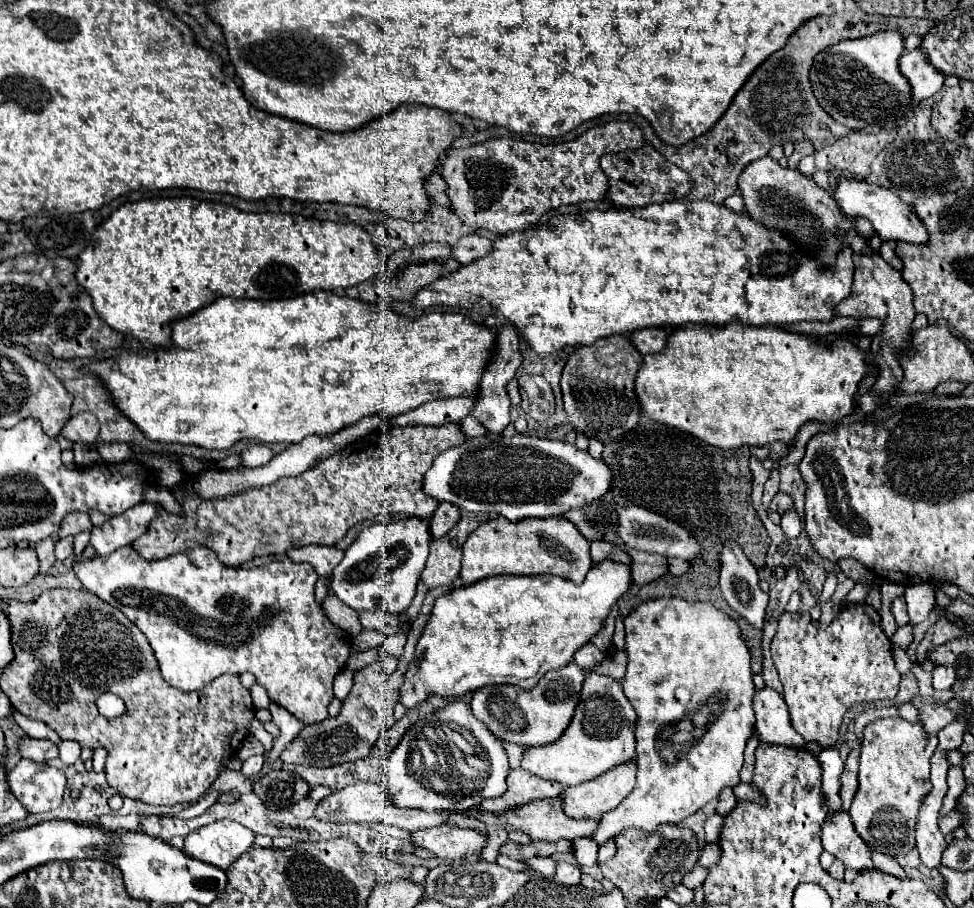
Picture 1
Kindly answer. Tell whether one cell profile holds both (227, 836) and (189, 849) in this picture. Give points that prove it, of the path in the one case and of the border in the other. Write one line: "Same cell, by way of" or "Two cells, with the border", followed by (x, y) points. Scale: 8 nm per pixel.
Same cell, by way of (221, 833)

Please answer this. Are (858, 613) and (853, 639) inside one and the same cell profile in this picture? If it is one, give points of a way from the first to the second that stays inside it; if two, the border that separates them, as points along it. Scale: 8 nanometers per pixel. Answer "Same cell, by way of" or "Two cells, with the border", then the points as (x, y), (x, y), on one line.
Same cell, by way of (856, 626)

